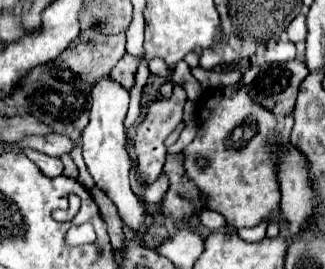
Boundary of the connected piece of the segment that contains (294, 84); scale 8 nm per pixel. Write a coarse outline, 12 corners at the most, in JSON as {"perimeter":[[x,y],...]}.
{"perimeter":[[304,58],[252,66],[248,94],[276,116],[294,108]]}

